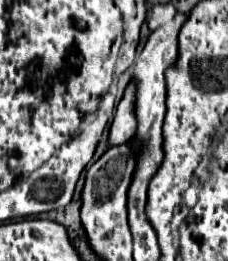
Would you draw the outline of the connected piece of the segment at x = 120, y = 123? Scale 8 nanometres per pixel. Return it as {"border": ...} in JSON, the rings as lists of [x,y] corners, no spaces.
{"border":[[[131,80],[125,94],[123,94],[123,98],[121,98],[121,102],[119,102],[119,106],[117,106],[115,118],[113,118],[113,124],[111,124],[111,130],[109,130],[109,146],[125,144],[137,132],[135,90],[137,90],[137,82]]]}

